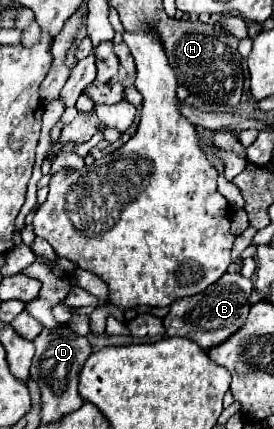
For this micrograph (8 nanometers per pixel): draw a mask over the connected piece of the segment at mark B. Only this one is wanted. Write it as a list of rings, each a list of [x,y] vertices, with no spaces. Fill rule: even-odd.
[[[226,273],[220,277],[214,285],[210,285],[206,291],[178,299],[170,305],[170,313],[164,317],[166,335],[180,335],[196,341],[204,351],[210,351],[222,341],[226,341],[230,335],[234,335],[246,321],[248,309],[250,309],[250,297],[252,293],[252,281],[242,277],[240,273]]]

